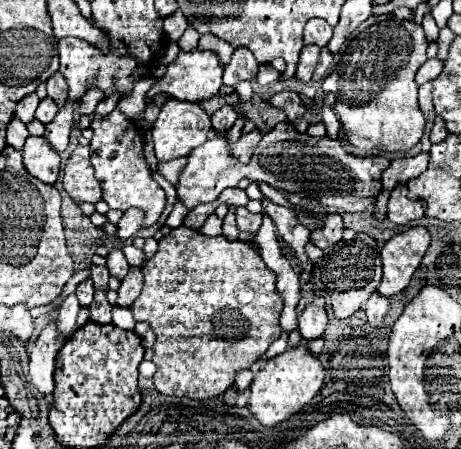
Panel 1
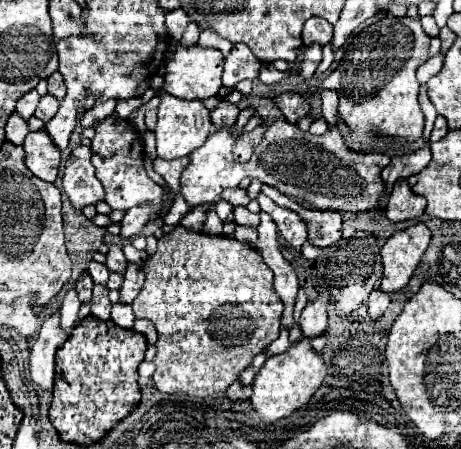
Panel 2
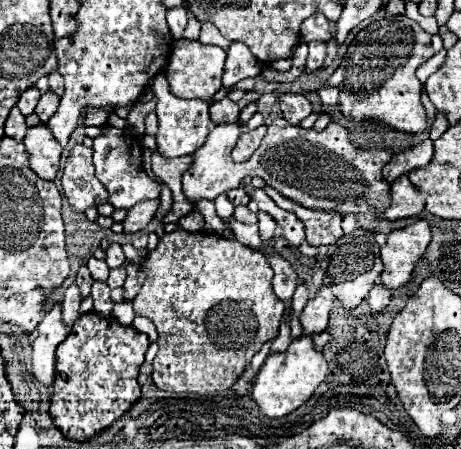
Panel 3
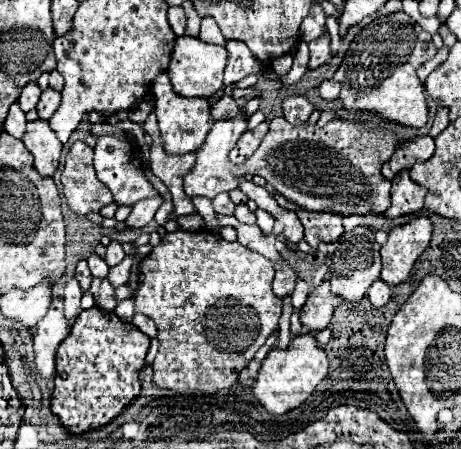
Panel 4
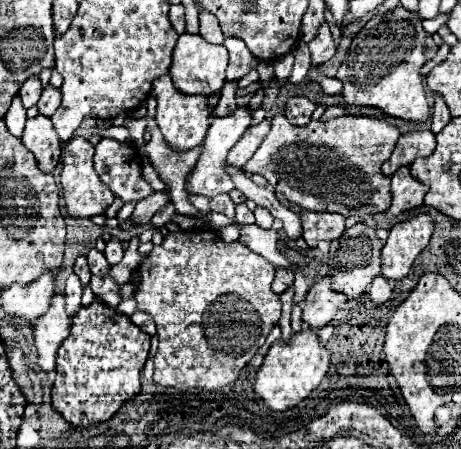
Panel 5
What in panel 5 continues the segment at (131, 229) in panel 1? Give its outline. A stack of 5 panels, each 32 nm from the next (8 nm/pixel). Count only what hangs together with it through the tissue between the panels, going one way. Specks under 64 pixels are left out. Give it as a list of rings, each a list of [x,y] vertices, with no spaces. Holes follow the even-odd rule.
[[[166,188],[166,190],[162,190],[162,192],[154,192],[154,194],[142,198],[142,200],[136,204],[136,208],[134,208],[132,216],[130,216],[132,222],[136,222],[136,224],[148,224],[150,218],[152,218],[168,200],[170,200],[170,188]]]

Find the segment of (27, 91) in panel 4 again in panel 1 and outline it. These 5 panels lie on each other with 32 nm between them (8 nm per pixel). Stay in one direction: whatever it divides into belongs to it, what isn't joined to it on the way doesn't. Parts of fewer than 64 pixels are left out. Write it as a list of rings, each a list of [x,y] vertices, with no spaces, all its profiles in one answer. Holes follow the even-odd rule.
[[[36,92],[24,96],[24,98],[16,104],[16,116],[18,116],[22,122],[28,124],[30,120],[34,120],[34,112],[36,112],[38,102],[40,102],[40,98],[36,96]]]

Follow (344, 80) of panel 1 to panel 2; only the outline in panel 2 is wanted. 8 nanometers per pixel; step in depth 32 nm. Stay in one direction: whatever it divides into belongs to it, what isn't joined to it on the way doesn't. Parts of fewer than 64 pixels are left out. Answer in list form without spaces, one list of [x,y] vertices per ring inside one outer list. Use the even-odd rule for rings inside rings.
[[[382,18],[368,28],[364,28],[360,34],[354,36],[354,40],[348,44],[338,68],[322,82],[322,88],[338,90],[340,102],[338,102],[338,114],[340,118],[354,130],[352,138],[358,142],[364,150],[368,150],[374,142],[374,136],[394,136],[404,142],[412,142],[418,136],[422,136],[424,130],[424,114],[418,102],[418,90],[420,82],[416,80],[416,68],[424,64],[430,58],[430,36],[422,30],[418,20],[412,18]]]

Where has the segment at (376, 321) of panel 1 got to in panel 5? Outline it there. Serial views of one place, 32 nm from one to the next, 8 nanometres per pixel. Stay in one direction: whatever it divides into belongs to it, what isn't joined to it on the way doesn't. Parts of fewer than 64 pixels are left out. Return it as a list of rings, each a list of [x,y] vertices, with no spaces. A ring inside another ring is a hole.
[[[378,274],[378,276],[372,280],[372,284],[370,284],[370,298],[372,298],[376,304],[384,304],[384,302],[390,298],[390,294],[392,294],[390,282],[388,282],[382,274]]]

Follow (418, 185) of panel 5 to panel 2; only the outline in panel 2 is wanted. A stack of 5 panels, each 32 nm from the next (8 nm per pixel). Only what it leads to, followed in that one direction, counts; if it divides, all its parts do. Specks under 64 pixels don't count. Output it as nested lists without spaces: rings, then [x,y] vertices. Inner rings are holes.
[[[398,180],[390,192],[388,206],[386,206],[386,218],[390,222],[400,222],[400,220],[410,220],[410,218],[420,218],[426,208],[426,200],[422,194],[416,194],[408,180]]]

